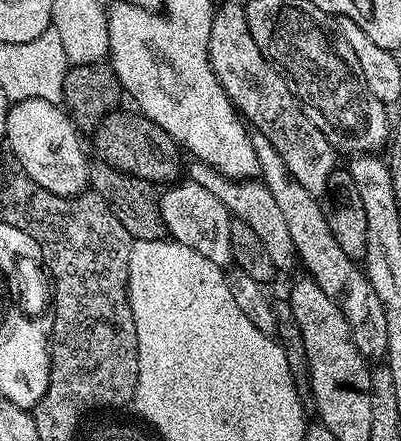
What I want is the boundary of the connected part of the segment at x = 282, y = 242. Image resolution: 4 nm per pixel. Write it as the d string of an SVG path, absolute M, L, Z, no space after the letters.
M194 160L192 164L193 166L190 169L188 166L187 169L188 180L195 182L199 187L207 187L207 191L211 191L211 195L215 195L215 199L219 199L219 203L223 203L223 207L227 207L234 218L245 221L247 227L251 227L251 231L259 235L259 243L267 247L267 255L271 255L271 263L275 263L279 271L291 268L293 261L295 265L298 256L295 243L291 241L291 230L287 227L281 208L276 205L271 191L267 191L264 181L260 179L232 181L202 161Z

